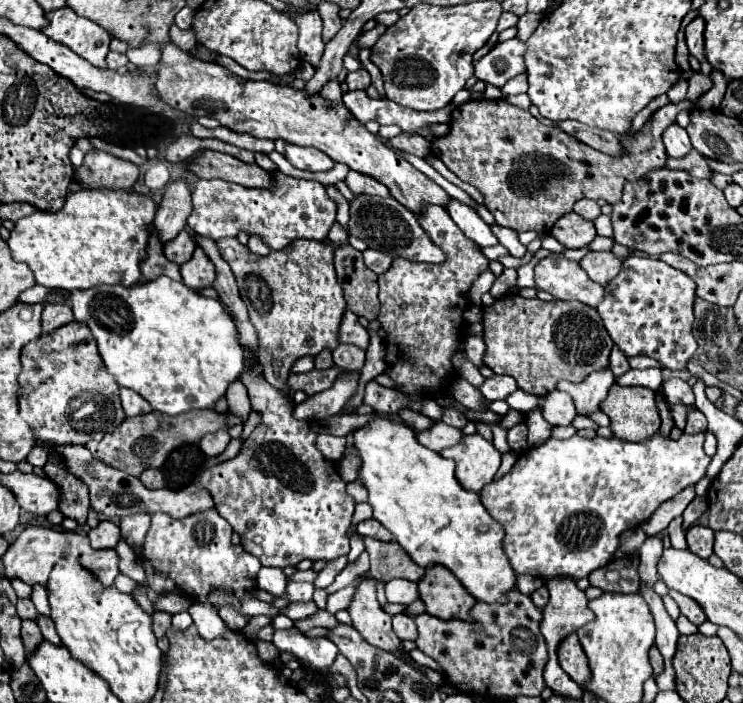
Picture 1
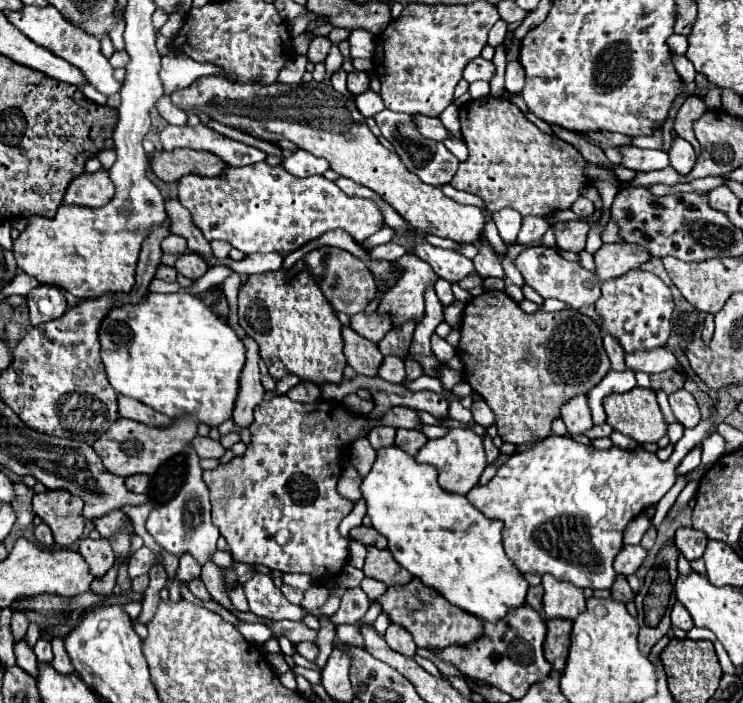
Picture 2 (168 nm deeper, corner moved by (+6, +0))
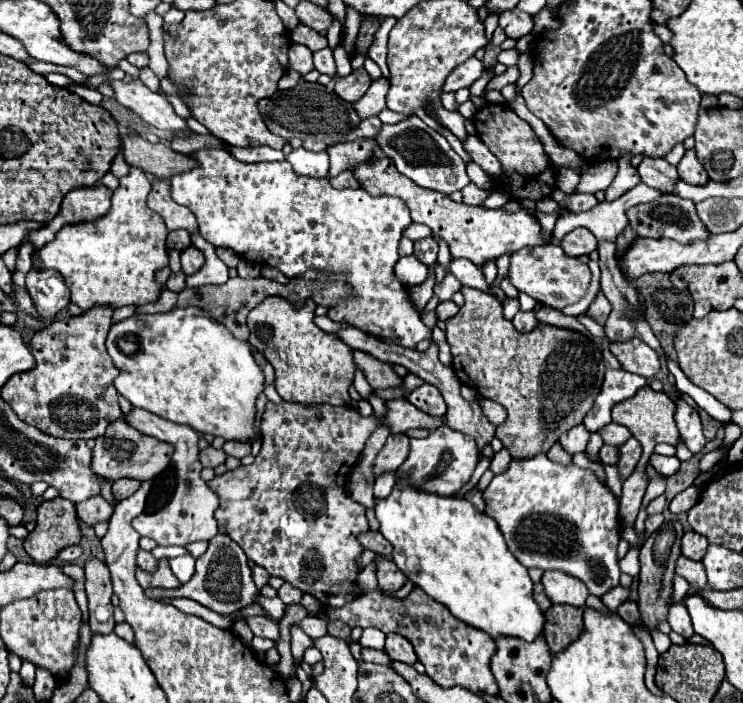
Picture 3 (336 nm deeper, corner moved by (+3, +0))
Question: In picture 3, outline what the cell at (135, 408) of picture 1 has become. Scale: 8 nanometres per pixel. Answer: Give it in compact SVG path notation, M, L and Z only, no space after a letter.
M133 407L133 411L127 417L129 425L133 425L137 431L151 435L163 443L173 445L173 469L175 469L175 477L177 477L177 491L173 493L171 501L167 503L167 507L163 507L161 511L153 513L153 515L139 515L133 519L133 529L141 535L141 537L149 537L153 541L157 541L157 545L187 545L191 541L209 541L211 537L217 535L217 521L213 517L219 501L217 495L207 487L207 483L201 479L201 463L199 463L199 433L191 431L187 425L177 425L171 421L165 421L153 413L145 413L143 409Z

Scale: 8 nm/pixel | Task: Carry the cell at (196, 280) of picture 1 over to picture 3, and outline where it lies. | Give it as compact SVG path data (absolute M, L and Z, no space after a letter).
M189 245L187 249L181 251L181 267L183 267L185 275L197 273L203 267L203 263L205 263L205 257L203 257L203 253L197 247Z

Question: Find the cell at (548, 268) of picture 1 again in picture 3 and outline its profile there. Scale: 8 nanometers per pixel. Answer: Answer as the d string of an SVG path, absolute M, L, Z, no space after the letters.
M547 243L541 247L521 249L513 253L509 265L509 281L517 291L527 293L537 303L543 303L553 309L563 309L571 303L577 303L585 295L591 281L591 271L587 263L567 257L559 243Z

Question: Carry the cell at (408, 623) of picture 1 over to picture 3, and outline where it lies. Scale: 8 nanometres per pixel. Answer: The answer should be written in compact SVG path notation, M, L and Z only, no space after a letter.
M387 635L387 641L385 641L385 653L393 659L393 661L401 661L401 663L407 663L407 665L413 665L417 661L417 655L413 651L413 645L401 637L401 635Z

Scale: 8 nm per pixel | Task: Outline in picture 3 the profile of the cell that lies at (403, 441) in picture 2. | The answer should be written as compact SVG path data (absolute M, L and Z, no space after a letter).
M389 435L389 441L385 441L381 453L377 453L375 461L373 461L373 475L379 477L383 473L395 471L401 461L405 461L409 453L409 437L405 435Z

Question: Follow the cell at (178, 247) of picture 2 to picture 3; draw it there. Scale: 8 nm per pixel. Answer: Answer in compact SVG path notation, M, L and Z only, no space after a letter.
M177 229L177 231L171 231L169 237L167 237L167 247L169 249L179 249L183 251L187 245L189 245L189 233L185 229Z

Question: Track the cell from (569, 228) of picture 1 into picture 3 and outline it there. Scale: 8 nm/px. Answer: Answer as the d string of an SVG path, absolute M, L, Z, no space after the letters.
M573 229L561 239L561 247L569 257L581 257L597 249L597 239L587 229Z

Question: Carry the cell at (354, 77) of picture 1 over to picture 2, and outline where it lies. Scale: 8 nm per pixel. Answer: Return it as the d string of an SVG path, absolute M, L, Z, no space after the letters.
M352 71L348 73L348 89L354 93L354 95L360 95L362 91L366 91L370 85L370 79L364 71Z

